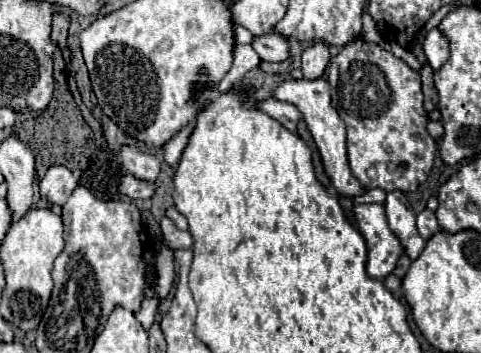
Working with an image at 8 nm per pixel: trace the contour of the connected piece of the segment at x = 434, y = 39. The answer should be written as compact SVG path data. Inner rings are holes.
M439 27L427 33L423 49L425 49L425 55L433 71L437 71L449 59L449 39L439 31Z

